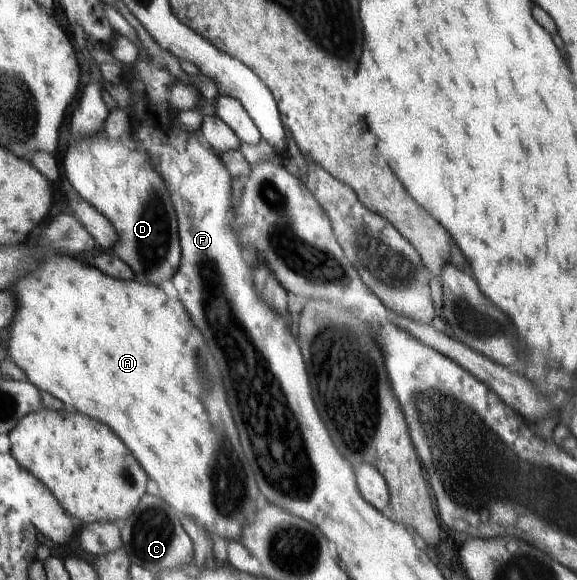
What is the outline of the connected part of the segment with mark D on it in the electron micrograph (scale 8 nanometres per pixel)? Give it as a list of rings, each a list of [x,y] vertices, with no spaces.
[[[102,128],[88,138],[75,140],[75,144],[70,146],[66,154],[64,172],[66,178],[70,180],[75,196],[82,198],[84,202],[89,202],[113,224],[118,234],[118,244],[112,248],[112,251],[122,259],[122,262],[130,266],[134,273],[134,280],[142,284],[158,286],[166,280],[171,280],[180,266],[182,251],[178,220],[164,180],[160,178],[158,170],[154,170],[154,166],[150,164],[148,154],[138,150],[138,146],[130,148],[128,135],[126,133],[110,136]]]

